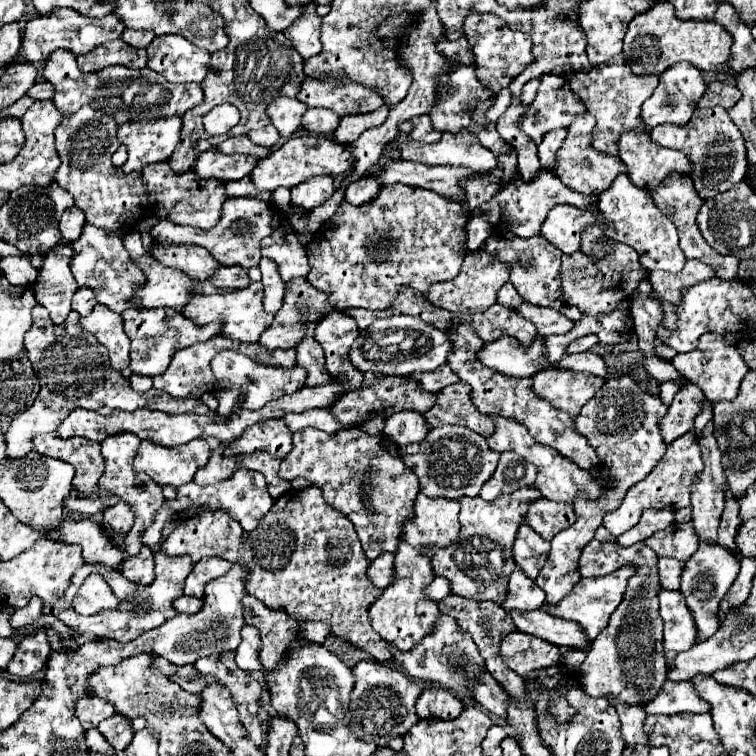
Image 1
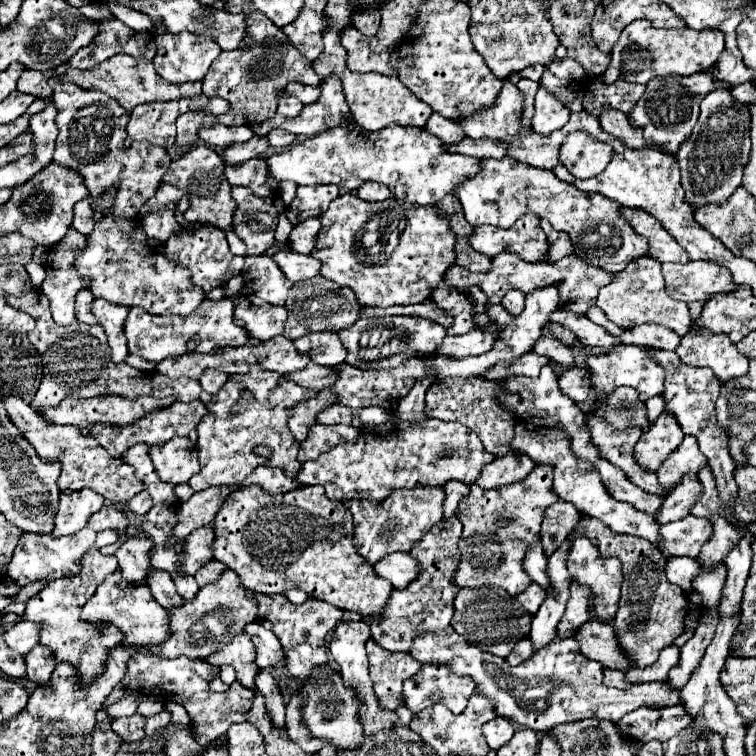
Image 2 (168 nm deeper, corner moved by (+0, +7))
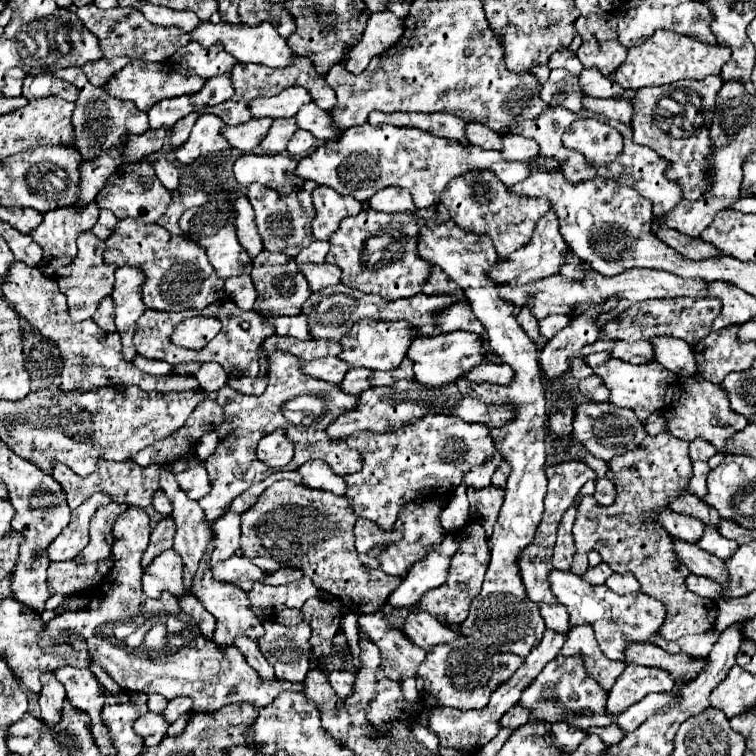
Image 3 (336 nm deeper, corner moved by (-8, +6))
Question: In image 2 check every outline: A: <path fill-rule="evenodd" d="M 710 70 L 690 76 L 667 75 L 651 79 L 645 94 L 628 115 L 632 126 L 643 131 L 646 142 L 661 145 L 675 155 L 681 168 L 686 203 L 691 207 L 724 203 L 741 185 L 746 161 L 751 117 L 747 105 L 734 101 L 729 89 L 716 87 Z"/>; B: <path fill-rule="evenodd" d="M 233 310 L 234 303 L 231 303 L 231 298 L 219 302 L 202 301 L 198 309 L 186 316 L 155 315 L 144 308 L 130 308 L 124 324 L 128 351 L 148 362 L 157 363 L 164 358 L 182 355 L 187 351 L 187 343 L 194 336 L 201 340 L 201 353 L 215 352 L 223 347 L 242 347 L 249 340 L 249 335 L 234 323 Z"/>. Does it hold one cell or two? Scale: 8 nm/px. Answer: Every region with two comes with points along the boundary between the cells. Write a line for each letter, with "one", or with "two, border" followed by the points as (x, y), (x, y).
A: two, border (716, 87), (699, 103), (698, 117), (689, 135), (677, 147), (676, 154)
B: one

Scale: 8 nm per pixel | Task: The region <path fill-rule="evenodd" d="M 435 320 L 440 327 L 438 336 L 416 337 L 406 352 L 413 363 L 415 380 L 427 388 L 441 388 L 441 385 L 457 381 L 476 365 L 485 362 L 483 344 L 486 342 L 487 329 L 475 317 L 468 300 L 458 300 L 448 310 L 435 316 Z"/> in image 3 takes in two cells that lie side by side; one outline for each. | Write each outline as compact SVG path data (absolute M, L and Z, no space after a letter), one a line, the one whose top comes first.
M460 299L450 306L445 312L435 316L440 333L452 332L456 330L466 330L476 335L487 338L487 329L483 328L480 320L475 317L468 300Z
M466 330L439 333L436 337L416 337L408 347L406 356L413 363L415 380L427 388L441 388L441 385L457 381L479 363L485 362L483 344L486 342L476 333Z

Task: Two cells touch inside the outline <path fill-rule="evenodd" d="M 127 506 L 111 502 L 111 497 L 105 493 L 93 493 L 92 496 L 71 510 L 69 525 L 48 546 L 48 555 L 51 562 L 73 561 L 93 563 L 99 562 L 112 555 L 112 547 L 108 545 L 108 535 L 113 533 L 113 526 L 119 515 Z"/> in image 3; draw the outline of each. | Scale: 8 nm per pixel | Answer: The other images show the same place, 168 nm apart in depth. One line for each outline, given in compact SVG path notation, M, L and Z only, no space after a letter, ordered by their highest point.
M93 493L92 496L71 510L69 525L48 546L51 562L73 561L89 543L89 524L96 509L111 503L111 497L105 493Z
M109 503L96 509L89 524L89 543L75 558L76 562L99 562L112 555L112 547L108 545L108 535L113 533L113 526L119 515L127 509L127 506L118 503Z

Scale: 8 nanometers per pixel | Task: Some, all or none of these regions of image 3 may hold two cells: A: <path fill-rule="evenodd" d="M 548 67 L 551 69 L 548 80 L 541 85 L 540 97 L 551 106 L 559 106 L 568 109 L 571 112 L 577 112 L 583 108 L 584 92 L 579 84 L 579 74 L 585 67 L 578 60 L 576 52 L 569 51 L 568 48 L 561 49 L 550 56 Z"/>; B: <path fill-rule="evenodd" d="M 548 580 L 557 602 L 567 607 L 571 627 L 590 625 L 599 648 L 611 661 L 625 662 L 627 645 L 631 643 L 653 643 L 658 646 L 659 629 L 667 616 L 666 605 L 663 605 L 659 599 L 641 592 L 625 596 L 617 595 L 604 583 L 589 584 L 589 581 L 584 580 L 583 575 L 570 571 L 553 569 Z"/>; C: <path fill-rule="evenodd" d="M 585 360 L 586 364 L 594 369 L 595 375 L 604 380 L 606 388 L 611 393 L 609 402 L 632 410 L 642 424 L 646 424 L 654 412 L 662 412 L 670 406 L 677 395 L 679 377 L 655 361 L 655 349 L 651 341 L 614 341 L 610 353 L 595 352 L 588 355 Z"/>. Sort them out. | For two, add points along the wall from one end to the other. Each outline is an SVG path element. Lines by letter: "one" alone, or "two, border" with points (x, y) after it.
A: two, border (551, 70), (562, 67), (578, 75)
B: one
C: two, border (611, 352), (612, 355), (632, 364), (654, 361)

